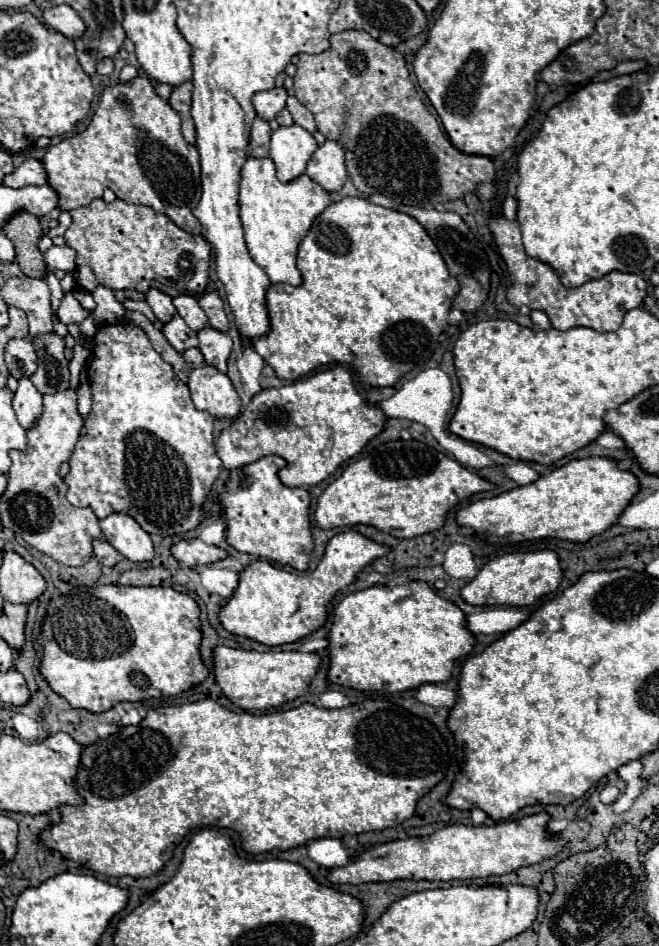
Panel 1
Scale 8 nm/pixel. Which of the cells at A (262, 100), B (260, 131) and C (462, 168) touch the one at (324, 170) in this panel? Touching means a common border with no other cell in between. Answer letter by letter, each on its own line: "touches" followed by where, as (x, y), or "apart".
A: apart
B: apart
C: touches (344, 156)

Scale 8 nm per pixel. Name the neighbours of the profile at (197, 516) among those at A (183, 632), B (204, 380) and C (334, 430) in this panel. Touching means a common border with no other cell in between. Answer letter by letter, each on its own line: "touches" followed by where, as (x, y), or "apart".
A: apart
B: touches (195, 406)
C: touches (217, 454)

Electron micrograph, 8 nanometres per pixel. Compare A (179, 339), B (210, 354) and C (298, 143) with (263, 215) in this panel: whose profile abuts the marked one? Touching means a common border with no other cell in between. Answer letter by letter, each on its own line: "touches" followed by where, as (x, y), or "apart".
A: apart
B: apart
C: touches (276, 174)

